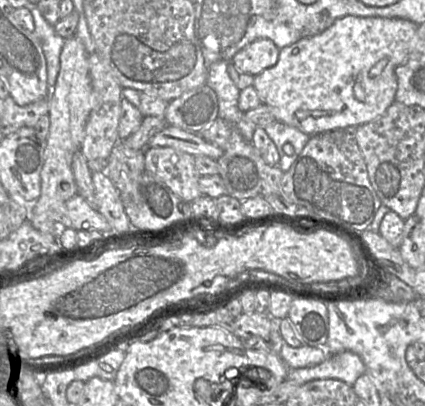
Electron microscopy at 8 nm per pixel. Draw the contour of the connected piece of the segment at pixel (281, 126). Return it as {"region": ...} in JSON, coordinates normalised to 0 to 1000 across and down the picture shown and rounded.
{"region":[[[659,298],[624,310],[621,320],[654,365],[659,394],[652,411],[673,424],[727,347],[729,333]]]}

